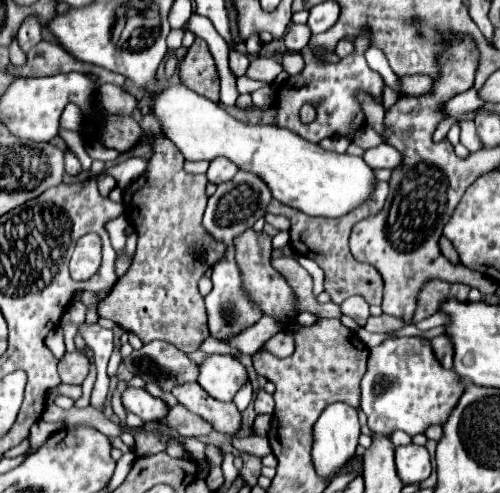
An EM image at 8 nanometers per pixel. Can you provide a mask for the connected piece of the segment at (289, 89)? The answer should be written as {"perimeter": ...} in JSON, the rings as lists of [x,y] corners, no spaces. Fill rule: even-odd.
{"perimeter":[[[356,38],[354,48],[356,52],[348,58],[342,58],[338,64],[328,64],[322,60],[316,60],[312,50],[306,46],[302,50],[304,58],[304,70],[296,76],[290,76],[284,86],[280,86],[278,94],[274,96],[276,102],[272,104],[274,110],[274,124],[276,126],[286,126],[292,132],[298,132],[302,138],[310,142],[320,142],[324,138],[336,136],[336,134],[346,134],[350,130],[358,130],[366,123],[362,104],[358,100],[358,94],[364,92],[372,96],[376,102],[382,102],[384,94],[384,80],[378,72],[370,70],[370,66],[364,60],[364,50],[370,46],[368,38]],[[304,102],[314,102],[316,106],[316,120],[312,124],[302,124],[300,118],[296,118],[296,112]]]}

